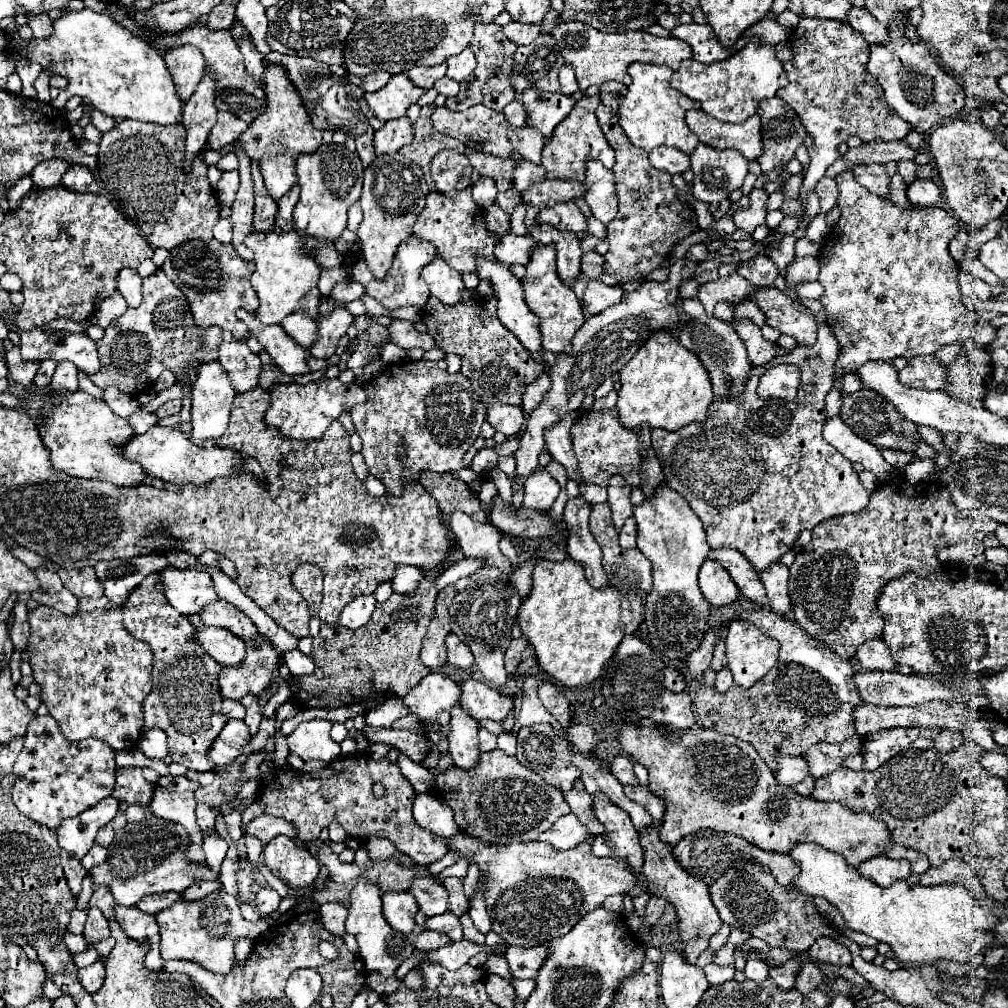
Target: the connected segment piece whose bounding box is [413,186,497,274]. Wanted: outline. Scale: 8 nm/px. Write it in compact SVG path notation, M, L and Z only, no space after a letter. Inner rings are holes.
M471 186L455 194L453 198L431 192L427 196L425 210L413 226L413 234L421 240L431 242L437 248L437 254L457 272L475 272L475 254L483 254L489 260L495 259L494 248L497 244L491 234L487 234L484 221L477 221L478 207L471 196Z

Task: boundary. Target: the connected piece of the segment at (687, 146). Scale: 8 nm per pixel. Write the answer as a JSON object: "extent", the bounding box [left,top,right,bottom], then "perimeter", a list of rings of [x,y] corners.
{"extent":[619,62,699,154],"perimeter":[[[633,62],[627,72],[633,78],[633,82],[627,88],[627,96],[625,96],[623,104],[619,104],[619,124],[625,130],[627,138],[635,146],[639,146],[647,152],[657,146],[675,146],[675,148],[683,150],[685,154],[692,154],[695,146],[699,144],[699,140],[687,128],[685,112],[689,108],[699,108],[699,102],[687,98],[685,94],[681,94],[669,86],[669,78],[673,72],[667,66]]]}

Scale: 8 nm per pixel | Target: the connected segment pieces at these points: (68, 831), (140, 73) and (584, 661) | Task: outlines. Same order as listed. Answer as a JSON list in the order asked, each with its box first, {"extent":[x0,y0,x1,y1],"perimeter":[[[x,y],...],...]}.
[{"extent":[57,798,119,860],"perimeter":[[[105,798],[97,806],[77,814],[75,818],[63,820],[59,824],[57,840],[63,850],[67,850],[73,858],[81,860],[95,842],[95,834],[101,826],[105,826],[119,810],[119,802],[115,798]]]},{"extent":[27,10,183,124],"perimeter":[[[93,10],[67,12],[53,22],[55,34],[47,40],[31,40],[27,58],[49,66],[55,76],[67,78],[67,92],[81,96],[111,118],[131,118],[155,124],[181,122],[183,100],[161,54],[143,38],[131,34],[107,14]]]},{"extent":[519,558,643,686],"perimeter":[[[567,558],[563,562],[537,560],[533,588],[519,608],[519,626],[533,644],[539,666],[565,686],[583,686],[599,678],[603,666],[615,654],[625,634],[635,634],[643,622],[643,590],[621,594],[615,586],[593,588],[585,578],[583,564]]]}]

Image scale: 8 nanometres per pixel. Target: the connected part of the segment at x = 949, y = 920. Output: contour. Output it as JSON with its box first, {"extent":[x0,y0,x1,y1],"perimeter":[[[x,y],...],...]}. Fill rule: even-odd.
{"extent":[789,842,999,964],"perimeter":[[[811,842],[795,844],[789,856],[793,864],[801,868],[799,876],[791,882],[793,890],[813,898],[825,898],[843,914],[845,924],[851,930],[865,932],[879,942],[887,942],[901,962],[927,964],[941,958],[969,962],[973,954],[985,952],[989,946],[999,944],[987,934],[987,930],[995,928],[997,918],[983,910],[959,884],[929,888],[923,884],[897,880],[889,888],[881,888],[863,878],[841,854],[823,850]]]}

